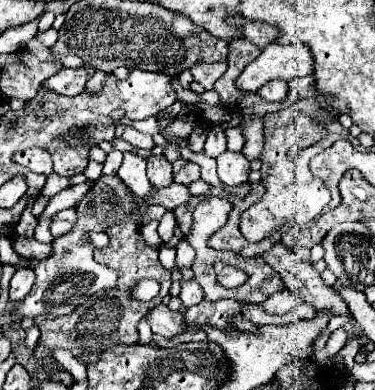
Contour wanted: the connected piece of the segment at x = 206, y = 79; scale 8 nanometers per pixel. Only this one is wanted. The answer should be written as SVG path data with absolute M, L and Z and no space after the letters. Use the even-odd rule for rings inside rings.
M198 62L196 66L192 66L192 76L196 82L200 82L206 90L214 88L214 82L226 72L226 62L216 62L216 64L202 64Z

